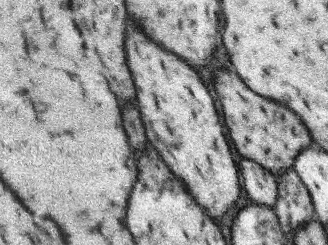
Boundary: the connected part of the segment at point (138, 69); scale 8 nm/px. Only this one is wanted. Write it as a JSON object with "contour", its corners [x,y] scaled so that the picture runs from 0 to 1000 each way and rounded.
{"contour":[[[405,86],[387,94],[387,265],[412,322],[418,420],[454,559],[451,592],[479,608],[479,629],[552,735],[573,792],[668,910],[704,853],[716,857],[735,755],[726,678],[680,547],[655,412],[613,339],[607,302],[564,241],[454,167]]]}

